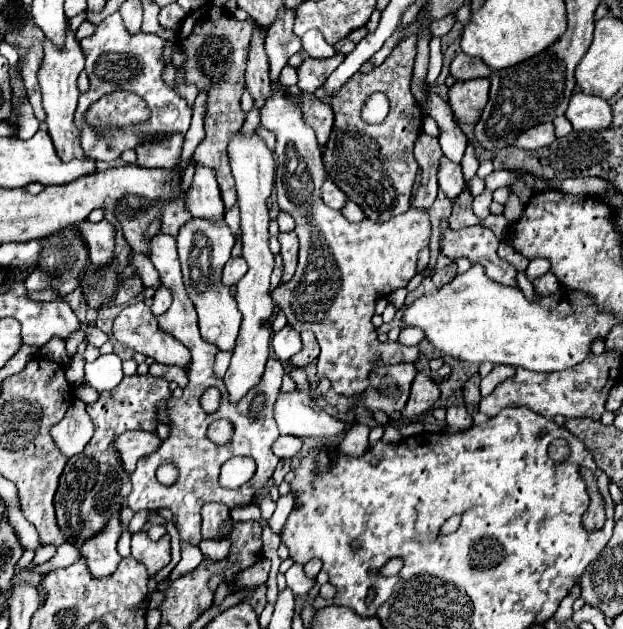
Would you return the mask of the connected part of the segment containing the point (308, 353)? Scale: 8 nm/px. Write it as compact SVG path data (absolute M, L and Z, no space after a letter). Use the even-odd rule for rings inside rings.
M301 332L301 340L303 340L303 348L291 358L293 366L297 366L297 368L311 364L319 356L319 344L317 344L313 332Z

